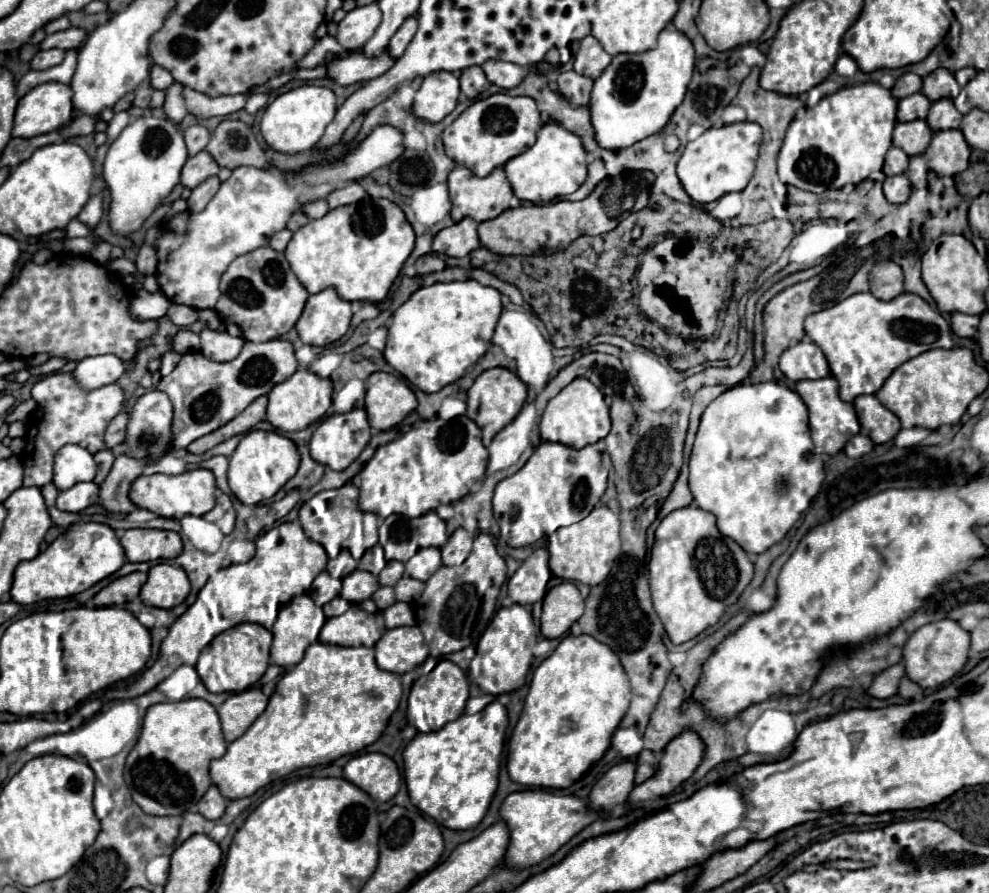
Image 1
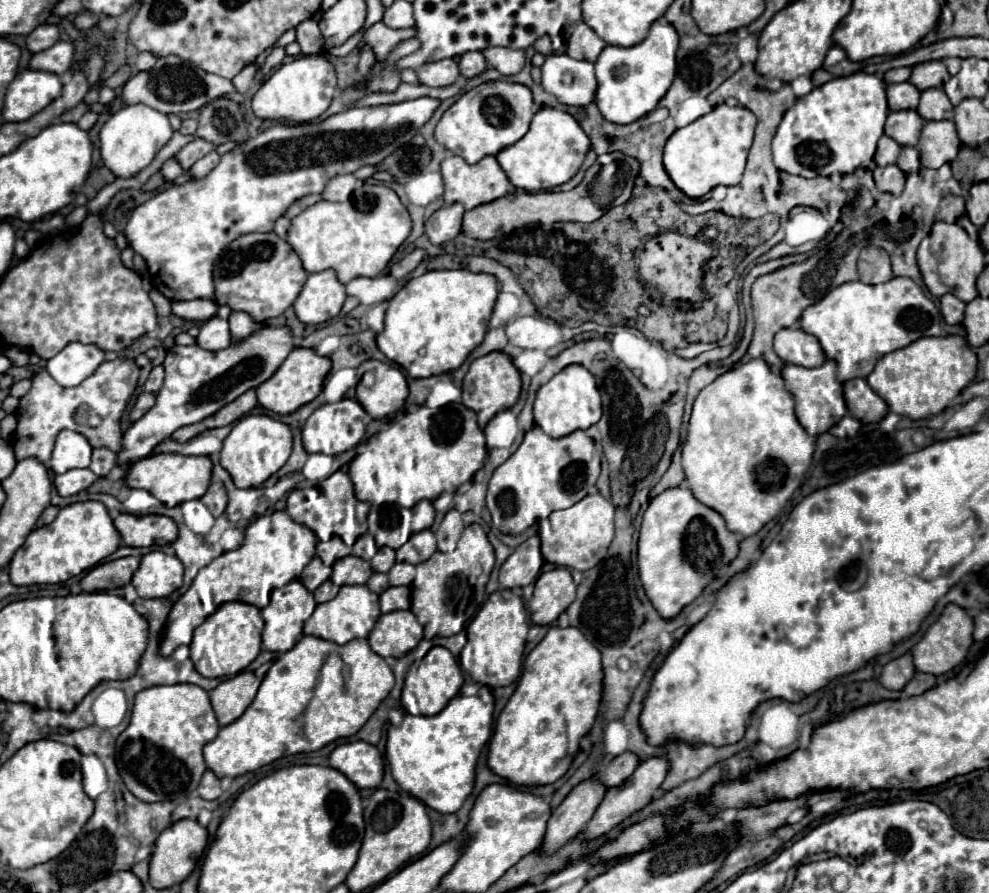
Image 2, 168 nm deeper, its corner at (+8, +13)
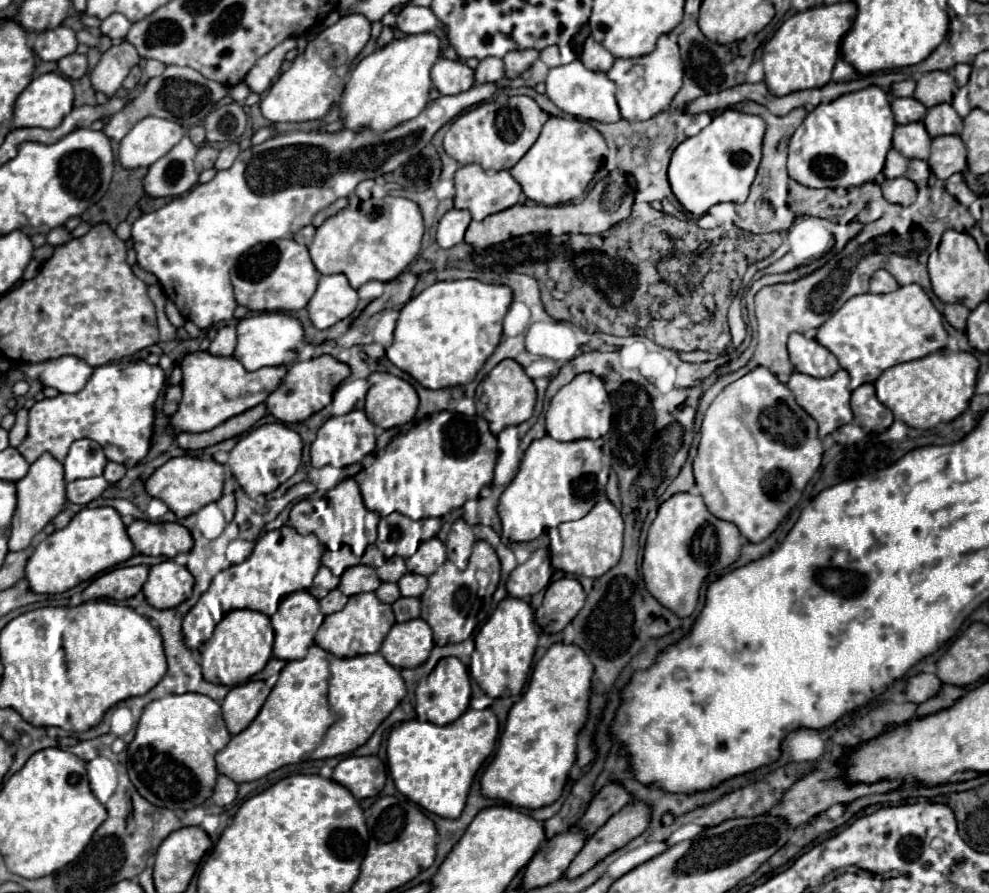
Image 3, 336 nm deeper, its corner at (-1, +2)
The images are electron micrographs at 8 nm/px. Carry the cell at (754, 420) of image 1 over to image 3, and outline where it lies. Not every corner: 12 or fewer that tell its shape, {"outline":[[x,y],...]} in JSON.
{"outline":[[767,367],[705,411],[694,491],[761,543],[821,465]]}

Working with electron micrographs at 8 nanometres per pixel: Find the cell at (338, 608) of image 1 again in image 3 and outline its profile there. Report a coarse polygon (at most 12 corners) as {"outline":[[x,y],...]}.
{"outline":[[333,589],[319,601],[323,615],[341,611],[347,597]]}

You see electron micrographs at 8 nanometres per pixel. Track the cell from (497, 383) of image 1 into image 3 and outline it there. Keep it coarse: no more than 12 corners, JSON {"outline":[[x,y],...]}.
{"outline":[[503,359],[477,385],[477,415],[497,435],[533,415],[535,385]]}

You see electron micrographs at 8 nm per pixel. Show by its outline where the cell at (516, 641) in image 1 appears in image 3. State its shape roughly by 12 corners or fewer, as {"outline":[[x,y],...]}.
{"outline":[[503,599],[475,635],[471,677],[519,695],[537,637],[531,605]]}

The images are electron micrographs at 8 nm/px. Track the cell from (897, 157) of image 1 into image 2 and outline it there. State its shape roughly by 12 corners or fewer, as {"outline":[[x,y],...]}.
{"outline":[[890,136],[878,140],[878,166],[896,162],[900,146]]}

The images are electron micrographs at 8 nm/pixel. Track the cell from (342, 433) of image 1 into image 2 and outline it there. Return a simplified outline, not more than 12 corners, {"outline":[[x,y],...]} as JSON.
{"outline":[[344,398],[304,424],[304,450],[334,456],[366,432],[364,408]]}

